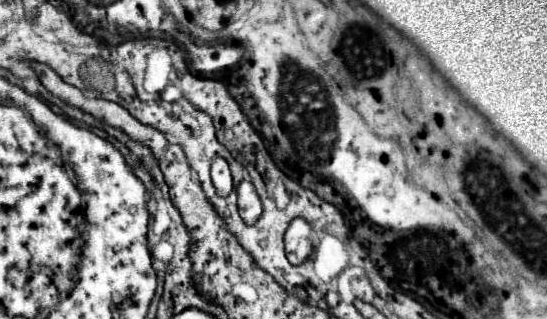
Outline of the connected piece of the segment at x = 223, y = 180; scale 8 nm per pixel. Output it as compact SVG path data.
M214 158L214 162L212 162L212 182L214 182L216 194L222 194L222 198L226 198L232 192L232 176L230 176L228 162L224 158Z

